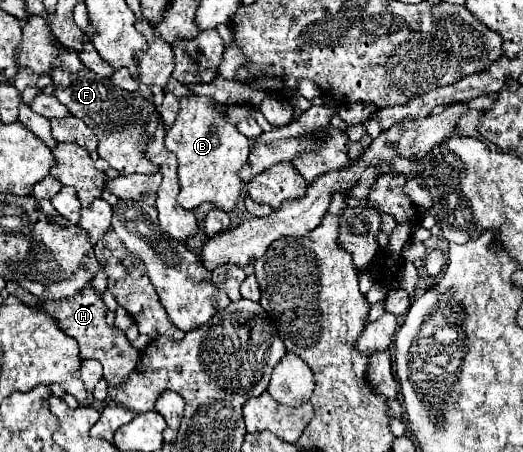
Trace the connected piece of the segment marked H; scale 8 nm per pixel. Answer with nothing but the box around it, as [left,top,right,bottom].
[38,283,140,385]

